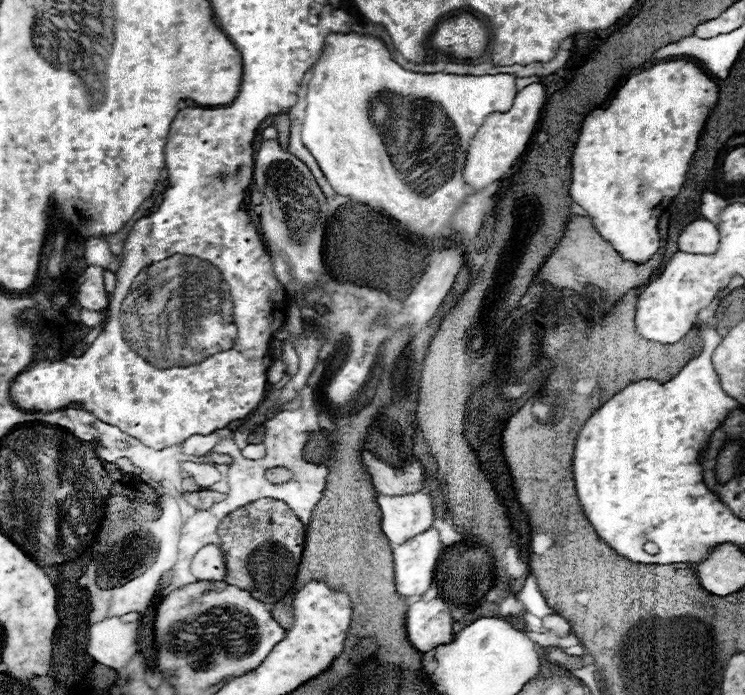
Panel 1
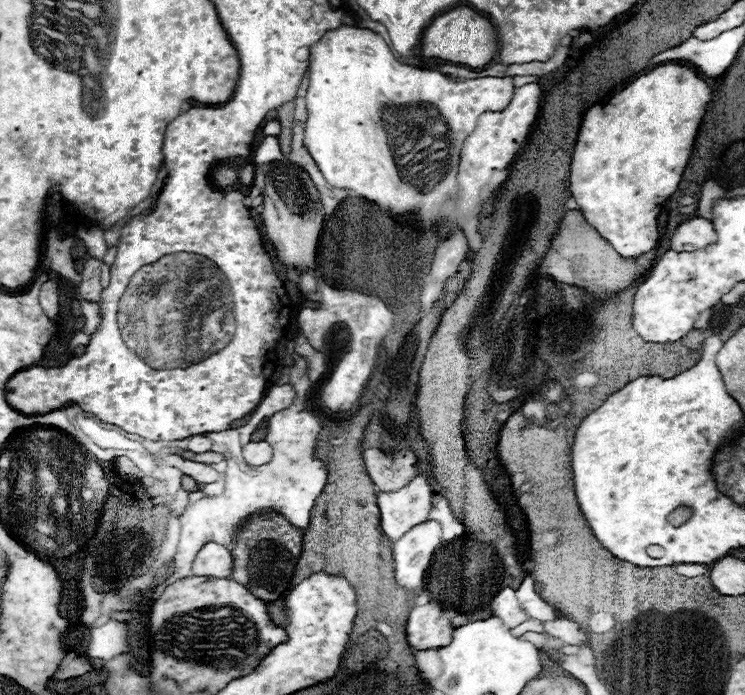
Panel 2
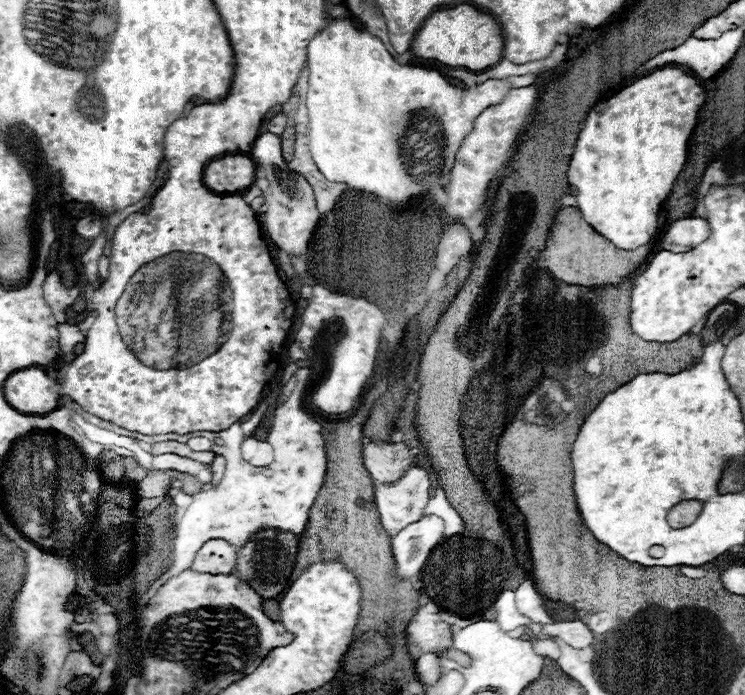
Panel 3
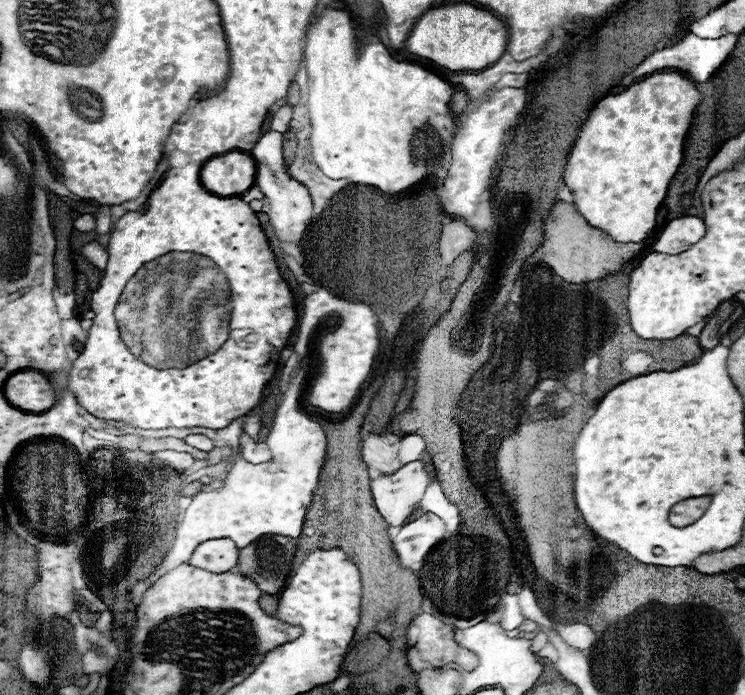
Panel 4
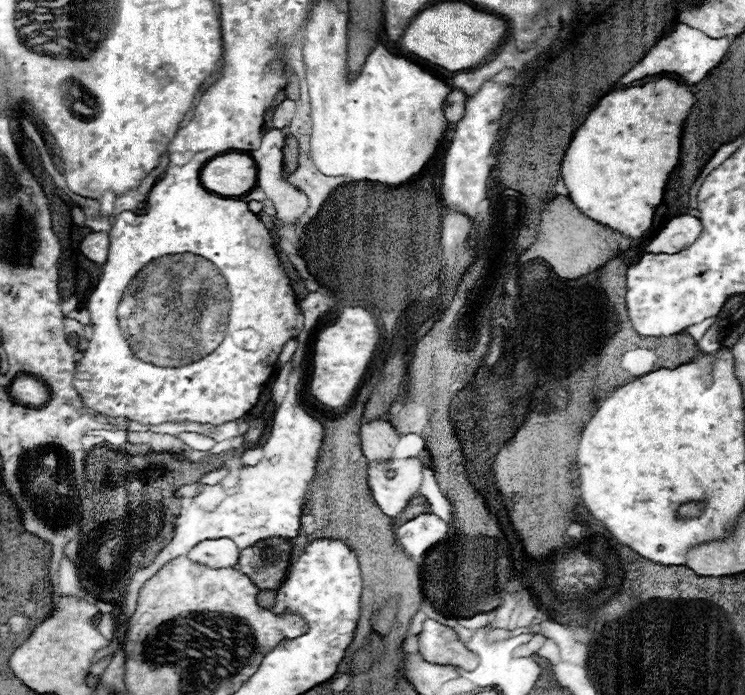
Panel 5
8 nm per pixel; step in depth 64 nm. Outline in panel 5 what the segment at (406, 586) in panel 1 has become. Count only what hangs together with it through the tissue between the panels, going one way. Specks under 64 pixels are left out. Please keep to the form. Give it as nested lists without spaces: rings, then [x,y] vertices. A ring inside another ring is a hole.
[[[430,512],[408,520],[396,530],[396,538],[402,552],[412,560],[420,560],[426,554],[426,550],[430,550],[436,542],[446,538],[446,534],[448,524]]]

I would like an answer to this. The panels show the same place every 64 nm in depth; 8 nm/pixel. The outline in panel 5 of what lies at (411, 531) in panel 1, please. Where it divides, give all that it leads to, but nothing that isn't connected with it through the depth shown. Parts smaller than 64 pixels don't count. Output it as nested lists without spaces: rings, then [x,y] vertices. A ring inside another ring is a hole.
[[[394,460],[394,478],[384,474],[382,464],[368,464],[368,486],[378,508],[388,518],[398,518],[418,494],[422,484],[420,460]]]

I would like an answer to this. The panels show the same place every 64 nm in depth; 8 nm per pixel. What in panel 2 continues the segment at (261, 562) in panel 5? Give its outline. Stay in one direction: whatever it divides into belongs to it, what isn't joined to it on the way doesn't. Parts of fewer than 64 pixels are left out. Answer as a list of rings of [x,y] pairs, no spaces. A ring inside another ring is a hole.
[[[274,510],[254,514],[236,534],[236,542],[230,550],[234,560],[230,578],[246,586],[256,598],[264,602],[276,602],[292,588],[292,576],[302,554],[302,534],[302,528],[292,526],[282,514]]]

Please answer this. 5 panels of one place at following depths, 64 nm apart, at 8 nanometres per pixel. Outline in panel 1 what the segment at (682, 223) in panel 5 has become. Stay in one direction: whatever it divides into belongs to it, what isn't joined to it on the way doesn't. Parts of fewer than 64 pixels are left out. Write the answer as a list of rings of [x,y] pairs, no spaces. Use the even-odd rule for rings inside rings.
[[[696,220],[688,224],[678,238],[678,248],[688,254],[714,254],[718,250],[718,244],[718,228],[708,220]]]

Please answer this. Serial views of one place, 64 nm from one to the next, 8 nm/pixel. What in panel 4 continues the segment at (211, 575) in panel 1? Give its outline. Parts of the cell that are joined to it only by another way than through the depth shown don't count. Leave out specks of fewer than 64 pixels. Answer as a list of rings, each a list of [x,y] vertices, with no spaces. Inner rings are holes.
[[[216,538],[202,542],[192,558],[190,564],[196,568],[204,568],[208,572],[228,572],[238,562],[238,548],[228,538]]]

